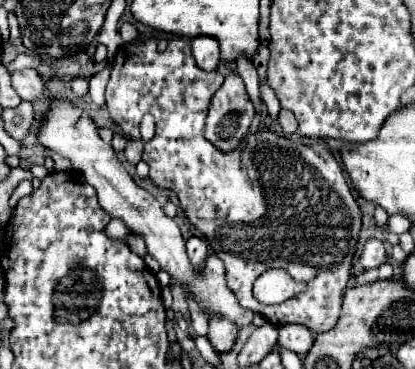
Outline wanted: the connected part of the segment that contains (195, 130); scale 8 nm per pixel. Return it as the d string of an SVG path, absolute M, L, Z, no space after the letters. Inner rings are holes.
M174 37L163 54L159 54L157 42L157 38L135 40L119 48L105 90L105 104L115 124L125 132L127 140L141 140L139 122L143 114L155 116L155 136L149 142L143 142L143 160L151 168L149 178L157 186L169 188L179 196L179 204L189 222L203 234L203 238L207 238L207 244L223 260L227 268L227 284L243 308L261 312L273 326L303 324L315 334L327 332L339 318L343 292L353 276L353 256L361 232L361 210L337 160L323 142L301 144L265 130L253 136L249 134L241 146L229 154L213 148L213 144L203 138L203 126L209 102L225 78L219 72L201 72L187 40ZM271 268L283 268L295 280L305 282L305 292L299 292L277 306L257 302L251 292L253 282Z

